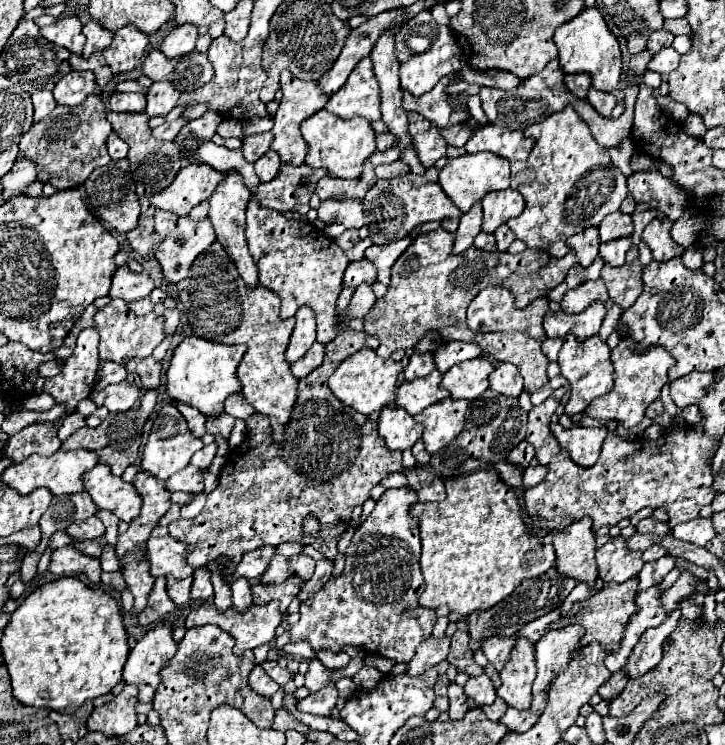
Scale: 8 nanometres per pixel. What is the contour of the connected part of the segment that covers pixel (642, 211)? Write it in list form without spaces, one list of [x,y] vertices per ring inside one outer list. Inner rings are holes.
[[[638,203],[632,213],[634,231],[631,235],[632,246],[638,247],[644,228],[657,216],[657,210],[646,203]]]

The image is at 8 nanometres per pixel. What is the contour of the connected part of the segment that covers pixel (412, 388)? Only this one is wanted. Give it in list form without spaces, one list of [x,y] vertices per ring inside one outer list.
[[[434,371],[428,377],[404,381],[398,387],[398,397],[396,397],[398,407],[404,407],[410,415],[416,415],[424,407],[448,397],[450,393],[440,387],[440,381],[442,381],[442,373],[440,371]]]

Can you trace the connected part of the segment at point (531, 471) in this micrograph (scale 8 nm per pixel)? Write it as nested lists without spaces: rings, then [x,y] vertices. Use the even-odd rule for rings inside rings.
[[[528,465],[526,471],[524,471],[524,485],[526,487],[534,487],[538,485],[548,473],[548,467],[542,467],[542,465]]]

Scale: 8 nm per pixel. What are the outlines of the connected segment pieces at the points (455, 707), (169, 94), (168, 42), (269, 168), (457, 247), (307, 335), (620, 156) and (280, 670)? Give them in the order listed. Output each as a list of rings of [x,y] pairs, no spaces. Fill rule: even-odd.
[[[452,683],[448,687],[448,697],[450,697],[450,709],[448,709],[450,719],[462,719],[466,715],[466,711],[468,711],[468,705],[466,705],[468,697],[466,697],[464,689],[460,685]]]
[[[168,81],[152,83],[150,93],[148,93],[148,97],[146,97],[146,99],[148,99],[146,113],[148,113],[150,117],[168,115],[168,113],[176,107],[178,97],[180,97],[180,91],[176,91],[172,83],[168,83]]]
[[[178,25],[166,35],[166,39],[160,45],[160,51],[166,57],[182,57],[194,51],[196,41],[198,41],[196,25]]]
[[[270,149],[264,157],[260,157],[260,161],[254,163],[254,167],[256,167],[256,173],[258,173],[260,181],[272,181],[280,173],[282,161],[280,161],[278,153]]]
[[[474,203],[472,209],[460,217],[460,227],[456,231],[456,241],[454,241],[454,253],[462,253],[466,251],[474,237],[480,233],[482,227],[482,205]]]
[[[304,305],[296,313],[296,327],[290,337],[286,361],[294,363],[300,357],[304,357],[314,341],[316,341],[316,317],[314,317],[314,311]]]
[[[624,139],[620,149],[608,149],[612,161],[618,165],[618,169],[624,173],[624,177],[632,175],[632,167],[630,167],[630,157],[634,153],[634,143],[630,139]]]
[[[266,661],[266,663],[262,663],[262,667],[280,687],[284,687],[294,677],[294,673],[290,673],[286,667],[280,667],[276,661]]]

